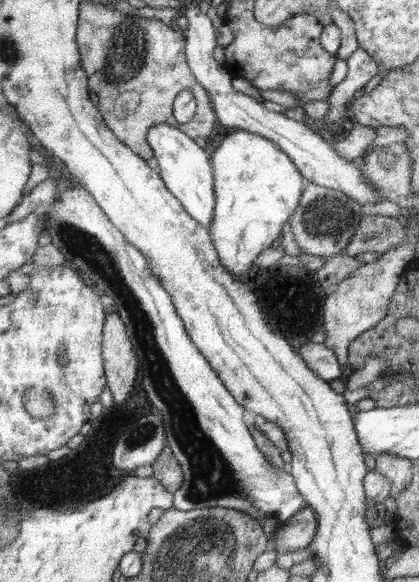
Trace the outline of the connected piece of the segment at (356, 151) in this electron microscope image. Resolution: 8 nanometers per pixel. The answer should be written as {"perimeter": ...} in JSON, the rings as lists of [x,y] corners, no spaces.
{"perimeter":[[[357,123],[351,132],[339,135],[334,147],[339,157],[349,162],[359,162],[373,148],[375,135],[377,130]]]}

